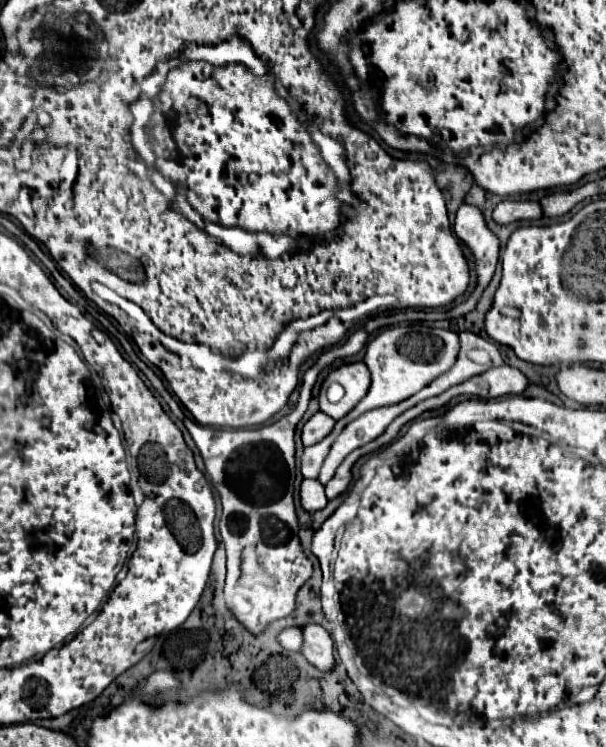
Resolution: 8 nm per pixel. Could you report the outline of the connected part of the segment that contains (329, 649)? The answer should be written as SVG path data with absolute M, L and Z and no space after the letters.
M321 625L303 627L303 655L305 659L323 673L331 673L335 669L333 657L333 639Z

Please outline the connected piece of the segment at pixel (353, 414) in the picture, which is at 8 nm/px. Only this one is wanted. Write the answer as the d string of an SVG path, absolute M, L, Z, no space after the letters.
M399 325L399 327L389 327L389 329L381 331L367 345L367 353L365 353L365 365L371 371L369 393L359 401L359 405L353 411L349 411L343 419L339 419L335 423L333 431L323 441L319 441L317 445L305 447L305 453L303 453L303 459L301 459L303 477L317 479L317 475L321 471L321 465L323 465L329 449L331 449L331 443L337 439L337 435L343 431L343 427L347 423L351 423L359 415L367 413L369 409L401 403L401 401L409 399L411 395L415 395L417 391L421 391L423 387L427 387L433 379L437 379L439 375L449 371L449 367L453 367L453 363L457 361L459 347L461 347L459 345L459 335L455 331L435 329L435 327L429 327L429 325Z

